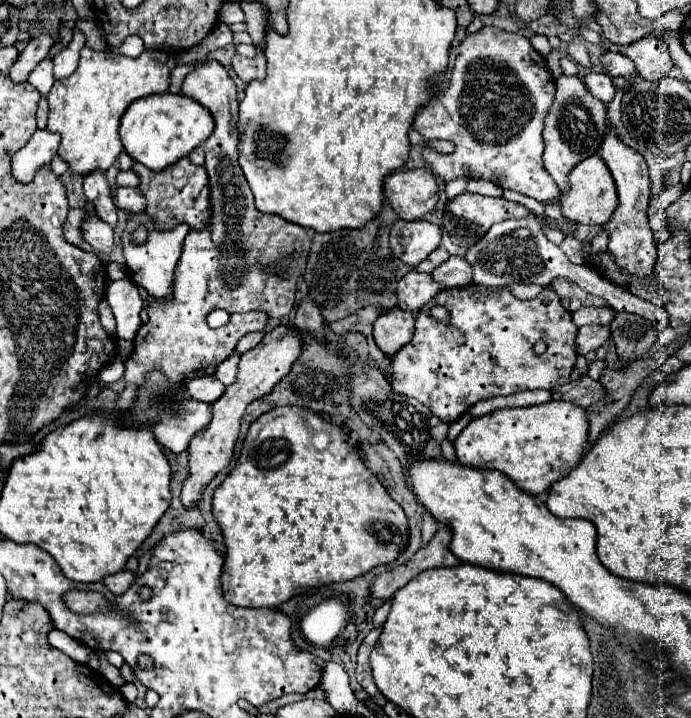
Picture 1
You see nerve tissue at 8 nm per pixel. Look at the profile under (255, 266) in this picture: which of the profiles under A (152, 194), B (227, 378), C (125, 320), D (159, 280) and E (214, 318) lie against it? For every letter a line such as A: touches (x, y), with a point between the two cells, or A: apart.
A: touches (209, 200)
B: touches (223, 361)
C: touches (136, 332)
D: touches (177, 263)
E: touches (221, 325)

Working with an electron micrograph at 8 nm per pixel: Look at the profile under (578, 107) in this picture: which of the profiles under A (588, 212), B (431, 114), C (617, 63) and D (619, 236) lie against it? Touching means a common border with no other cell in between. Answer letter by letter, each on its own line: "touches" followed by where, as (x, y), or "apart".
A: touches (572, 169)
B: touches (544, 142)
C: apart
D: touches (602, 138)

